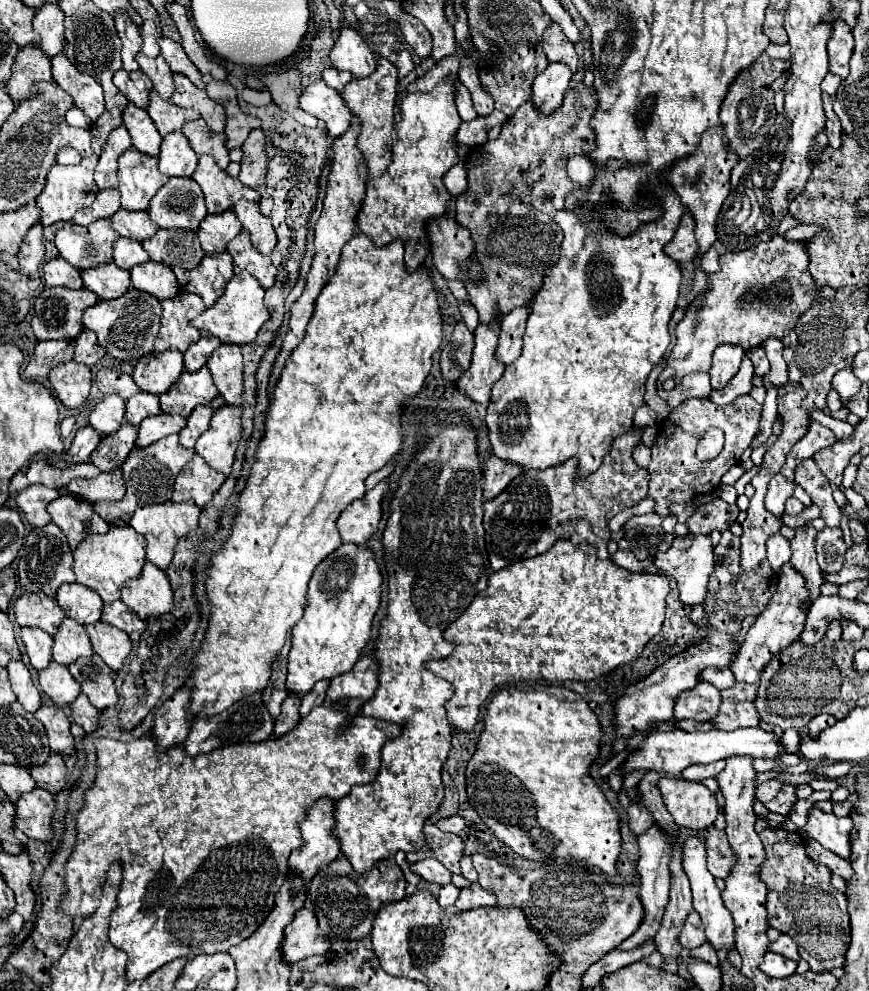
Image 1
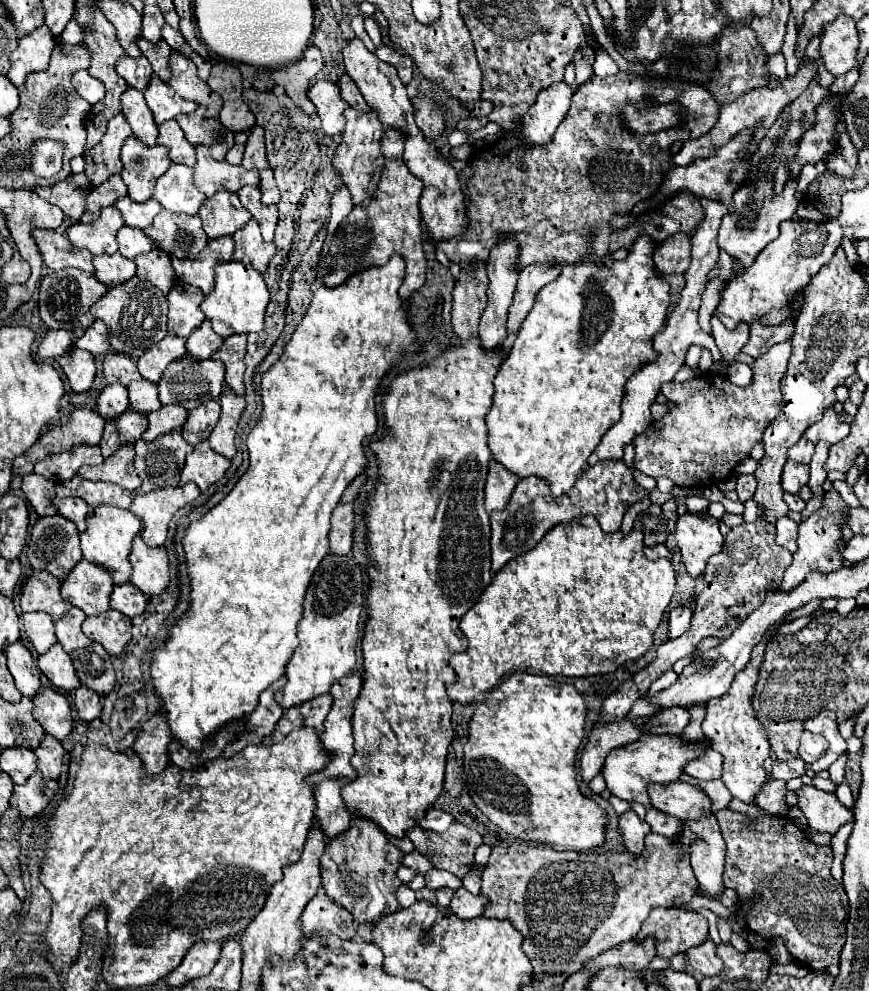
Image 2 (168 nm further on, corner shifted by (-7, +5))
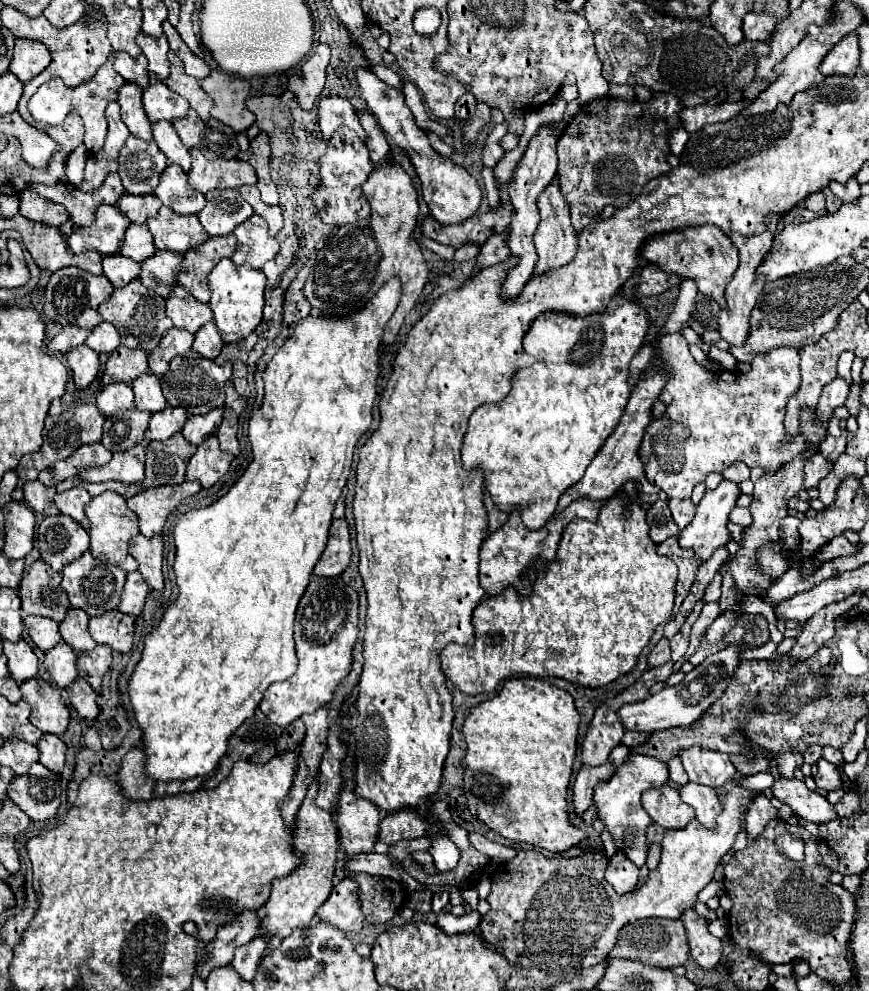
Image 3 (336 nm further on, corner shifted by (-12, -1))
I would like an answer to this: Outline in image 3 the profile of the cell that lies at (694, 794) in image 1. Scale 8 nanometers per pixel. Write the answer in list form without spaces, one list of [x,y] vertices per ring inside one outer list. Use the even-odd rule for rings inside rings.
[[[667,785],[647,789],[641,797],[641,805],[655,825],[663,829],[683,829],[693,817],[693,809],[681,801],[679,791]]]

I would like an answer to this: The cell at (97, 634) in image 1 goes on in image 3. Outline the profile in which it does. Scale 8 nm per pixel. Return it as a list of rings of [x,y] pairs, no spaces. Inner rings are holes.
[[[117,609],[89,619],[91,637],[97,643],[109,645],[113,651],[119,651],[119,653],[127,653],[131,649],[133,627],[135,627],[135,617],[123,615]]]

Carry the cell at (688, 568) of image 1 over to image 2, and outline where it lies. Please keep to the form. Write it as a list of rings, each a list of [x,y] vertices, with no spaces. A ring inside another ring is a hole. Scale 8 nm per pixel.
[[[686,513],[678,519],[676,531],[668,537],[666,547],[680,551],[686,571],[690,577],[698,579],[702,577],[708,559],[722,551],[722,541],[724,537],[718,529],[718,519]]]

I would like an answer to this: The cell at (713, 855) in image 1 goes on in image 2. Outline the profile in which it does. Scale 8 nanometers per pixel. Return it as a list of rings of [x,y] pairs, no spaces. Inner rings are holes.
[[[720,809],[714,813],[720,825],[720,831],[726,841],[726,865],[724,865],[724,885],[738,891],[742,903],[750,899],[750,895],[762,895],[762,903],[758,907],[750,907],[748,911],[748,927],[762,937],[780,937],[784,939],[792,957],[810,969],[828,969],[830,965],[838,965],[840,951],[846,943],[846,923],[848,923],[848,897],[840,881],[832,879],[830,863],[832,863],[832,847],[816,845],[808,839],[808,835],[792,823],[788,817],[766,815],[760,819],[748,819],[740,813]]]

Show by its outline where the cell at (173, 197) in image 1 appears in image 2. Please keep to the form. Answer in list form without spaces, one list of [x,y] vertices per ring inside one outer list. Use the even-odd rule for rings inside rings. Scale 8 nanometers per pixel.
[[[172,165],[154,189],[154,199],[170,213],[198,215],[206,195],[194,183],[194,171],[186,165]]]

